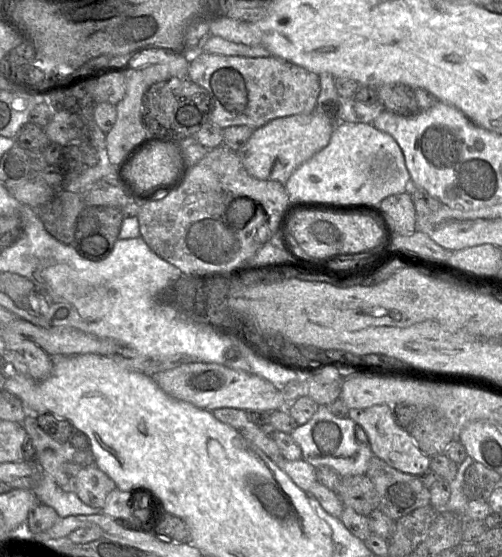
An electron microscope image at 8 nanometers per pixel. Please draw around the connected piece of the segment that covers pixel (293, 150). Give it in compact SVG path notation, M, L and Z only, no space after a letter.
M316 112L280 117L254 129L250 139L237 153L254 178L285 184L299 166L328 145L334 129L327 117Z

